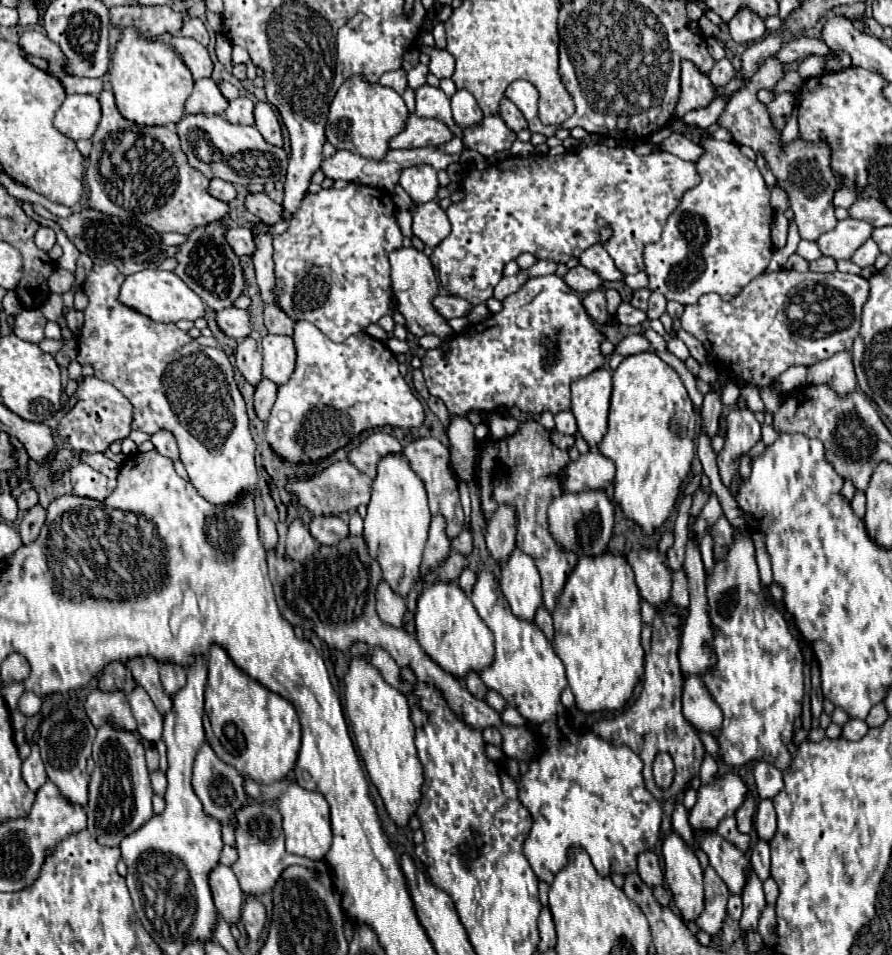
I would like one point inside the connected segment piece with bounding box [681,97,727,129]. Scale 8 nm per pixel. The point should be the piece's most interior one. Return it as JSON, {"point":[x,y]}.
{"point":[702,118]}

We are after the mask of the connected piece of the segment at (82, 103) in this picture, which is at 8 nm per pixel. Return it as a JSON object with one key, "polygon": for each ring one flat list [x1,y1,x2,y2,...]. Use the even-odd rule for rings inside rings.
{"polygon":[[69,95,55,115,53,125,69,139,91,139,101,119,99,101,93,95]]}

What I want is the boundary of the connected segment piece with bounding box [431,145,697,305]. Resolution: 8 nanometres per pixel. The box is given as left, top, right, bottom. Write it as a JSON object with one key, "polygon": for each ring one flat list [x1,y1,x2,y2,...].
{"polygon":[[593,145,593,147,585,147,581,151,575,151,575,153,563,153,558,155,558,163,553,161,549,155,531,155,527,159,519,156,510,156,502,161,498,161,494,165,491,164,487,169,479,171,479,169,473,169,469,175,463,177,461,181,461,189,463,189,463,199,459,203,451,203,449,209,447,209,447,217,453,225,451,233,447,239,443,239,435,249,433,249,433,255,431,255,431,263,433,267,439,271,439,281,441,285,447,289,447,293,451,295,457,295,465,301,469,301,471,305,479,305,483,301,487,301,489,297,493,297,493,289,495,285,501,281,501,271,505,267,505,263,517,259,521,253,529,251,531,255,535,255,537,259,549,259,549,261,555,261,555,263,567,263,571,257,577,257,581,251,589,249,591,245,599,243,599,229,609,225,613,229,613,235,611,239,605,243,605,249,607,253,611,255,611,259,615,261,617,269,623,273,623,275,633,275,633,273,639,273,643,271,643,249,645,245,649,243,655,243,659,237,661,237,661,229,663,229,663,223,665,219,673,213,673,207,677,207,677,199,681,199,681,195,689,189,689,187,695,187,697,185,697,171,693,167,693,163,689,161,683,161,683,159,677,159,675,155,671,153,655,153,655,155,645,155,645,157,639,157,633,153,633,149,629,147,607,147,607,145]]}

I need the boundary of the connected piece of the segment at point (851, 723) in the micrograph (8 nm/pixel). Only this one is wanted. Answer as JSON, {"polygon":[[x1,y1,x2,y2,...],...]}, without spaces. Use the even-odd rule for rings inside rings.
{"polygon":[[849,719,845,725,843,725,843,737,849,739,849,741,857,741,861,739,863,735,867,735,869,731,869,725,861,719]]}

